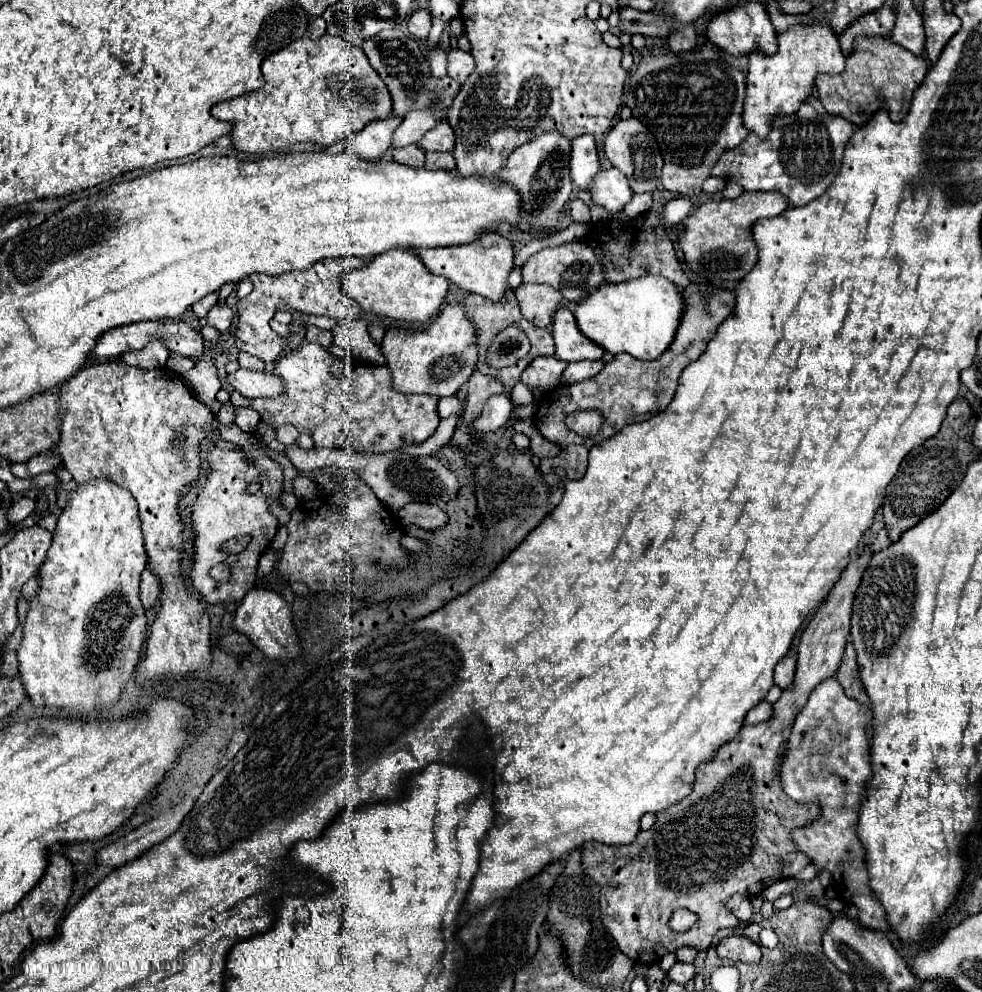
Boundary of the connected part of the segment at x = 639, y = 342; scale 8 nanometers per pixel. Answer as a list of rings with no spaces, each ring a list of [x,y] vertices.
[[[644,276],[644,278],[626,280],[618,284],[602,284],[596,292],[592,292],[592,296],[578,302],[574,316],[576,316],[576,324],[580,332],[588,340],[600,344],[600,348],[604,348],[606,352],[610,354],[626,352],[638,360],[656,360],[672,344],[680,324],[682,308],[684,308],[684,302],[680,296],[680,288],[676,284],[672,284],[670,280],[664,280],[662,276]]]

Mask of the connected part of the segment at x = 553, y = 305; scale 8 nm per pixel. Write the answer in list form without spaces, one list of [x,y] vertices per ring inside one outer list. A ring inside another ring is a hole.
[[[520,284],[516,290],[516,298],[522,308],[522,316],[538,328],[548,328],[552,324],[552,316],[558,310],[562,296],[548,284]]]

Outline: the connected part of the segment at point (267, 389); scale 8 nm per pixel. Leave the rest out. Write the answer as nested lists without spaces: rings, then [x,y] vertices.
[[[238,368],[236,372],[226,374],[226,382],[246,398],[278,396],[284,390],[284,384],[274,374],[252,372],[246,368]]]

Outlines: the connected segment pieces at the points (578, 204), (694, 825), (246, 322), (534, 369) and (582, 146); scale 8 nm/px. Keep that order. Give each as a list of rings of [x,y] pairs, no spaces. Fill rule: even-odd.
[[[576,198],[569,202],[570,214],[574,222],[590,222],[590,210],[584,201]]]
[[[866,548],[862,556],[854,558],[848,564],[848,568],[842,572],[842,578],[836,582],[830,596],[820,606],[818,614],[812,618],[812,622],[804,630],[800,638],[800,646],[798,646],[796,678],[788,686],[788,690],[782,690],[782,696],[774,704],[772,720],[758,726],[744,726],[734,740],[730,740],[718,750],[714,760],[698,768],[692,794],[680,800],[676,806],[668,808],[666,812],[660,812],[656,824],[646,832],[638,832],[634,844],[612,848],[612,846],[588,842],[582,846],[582,868],[602,888],[600,920],[606,926],[606,930],[612,934],[612,938],[616,940],[618,948],[632,962],[654,964],[664,954],[676,952],[680,946],[694,946],[696,950],[706,950],[712,942],[712,936],[720,928],[736,928],[740,924],[740,920],[722,906],[728,896],[736,892],[756,896],[770,884],[782,878],[788,878],[810,864],[810,860],[802,852],[798,852],[796,846],[792,844],[790,832],[794,828],[800,828],[818,820],[820,806],[800,804],[792,800],[790,796],[786,796],[784,790],[780,788],[780,774],[776,772],[776,768],[780,766],[780,754],[786,748],[786,740],[790,736],[790,728],[796,714],[804,708],[804,704],[808,702],[808,696],[824,678],[836,676],[842,652],[850,636],[850,610],[854,602],[854,592],[860,584],[864,568],[870,562],[870,556],[872,556],[872,550]],[[678,908],[688,908],[694,914],[698,914],[698,922],[688,932],[672,932],[668,926],[672,912]]]
[[[326,258],[326,260],[316,262],[310,270],[286,272],[280,276],[252,274],[250,282],[254,284],[254,290],[244,300],[238,300],[238,324],[236,324],[236,332],[234,332],[236,348],[242,352],[248,352],[268,364],[268,362],[276,362],[282,354],[288,354],[300,346],[300,342],[306,334],[306,326],[302,322],[292,320],[292,324],[288,326],[292,330],[288,338],[282,338],[270,330],[270,320],[274,318],[278,304],[286,304],[304,316],[312,316],[312,314],[328,316],[328,318],[334,318],[336,322],[348,322],[348,320],[360,318],[362,308],[352,298],[342,294],[340,276],[346,270],[362,268],[366,262],[368,262],[368,258]]]
[[[538,356],[530,362],[530,366],[522,372],[522,382],[528,388],[550,390],[560,384],[560,376],[568,364],[554,356]]]
[[[584,134],[570,142],[570,176],[574,184],[582,190],[588,190],[590,180],[600,172],[598,152],[594,138]]]

